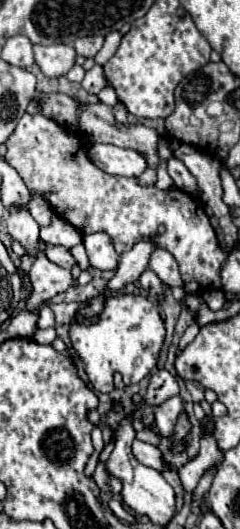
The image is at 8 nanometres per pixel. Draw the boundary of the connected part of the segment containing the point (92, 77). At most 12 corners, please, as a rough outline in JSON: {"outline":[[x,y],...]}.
{"outline":[[103,67],[89,69],[81,87],[97,95],[105,85]]}

